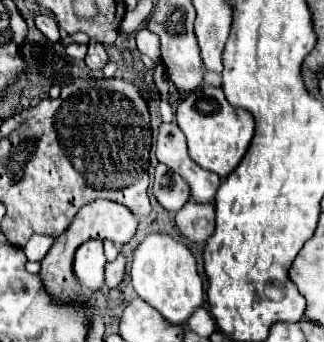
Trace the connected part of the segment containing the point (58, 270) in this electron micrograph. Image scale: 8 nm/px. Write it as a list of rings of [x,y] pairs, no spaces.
[[[94,200],[86,206],[80,208],[80,212],[76,214],[76,218],[72,220],[72,224],[68,226],[68,230],[58,236],[52,244],[52,248],[48,250],[48,254],[42,260],[42,280],[46,284],[46,290],[52,294],[52,298],[56,302],[82,302],[82,304],[92,304],[94,300],[86,294],[86,290],[82,288],[82,284],[78,282],[76,274],[74,274],[74,252],[78,250],[78,246],[90,238],[98,238],[98,240],[112,240],[114,244],[126,244],[138,226],[138,218],[122,204],[118,202],[110,202],[110,200]]]

